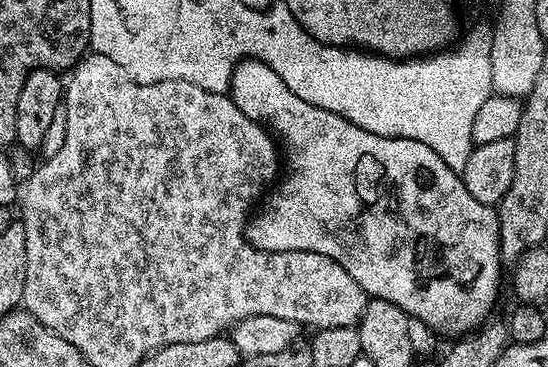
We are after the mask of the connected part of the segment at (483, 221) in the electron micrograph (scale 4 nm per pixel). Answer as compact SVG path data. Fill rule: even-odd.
M254 58L245 59L235 66L230 77L228 97L236 104L236 108L240 108L240 112L244 112L244 116L248 116L248 120L259 122L260 125L266 127L267 131L276 139L281 157L284 159L286 179L278 187L275 185L265 195L264 201L257 207L256 213L246 223L246 239L257 250L316 252L328 256L332 260L336 260L336 264L340 264L344 268L344 272L348 272L348 276L352 276L352 280L356 280L356 284L360 284L360 288L367 296L381 298L385 294L385 297L391 300L396 299L399 308L404 313L420 320L434 332L443 330L446 334L454 334L453 336L465 336L477 330L483 322L487 321L489 314L486 313L489 312L490 305L498 298L498 266L503 265L502 252L498 248L498 216L495 207L480 204L476 200L476 196L472 196L472 192L468 192L468 188L464 188L459 171L448 168L448 164L444 164L444 160L440 160L440 156L436 156L436 152L432 148L428 148L428 144L420 144L420 140L385 138L376 136L372 132L364 132L364 128L356 128L356 124L352 124L344 116L340 116L336 112L328 112L324 108L316 108L316 104L308 104L308 100L300 100L300 96L296 96L290 91L288 84L284 84L284 80L280 80L280 76L276 76L276 72L272 72L272 68L268 68L268 64L257 62ZM382 258L398 258L398 286L396 283L390 282L387 284L386 290L382 290Z

